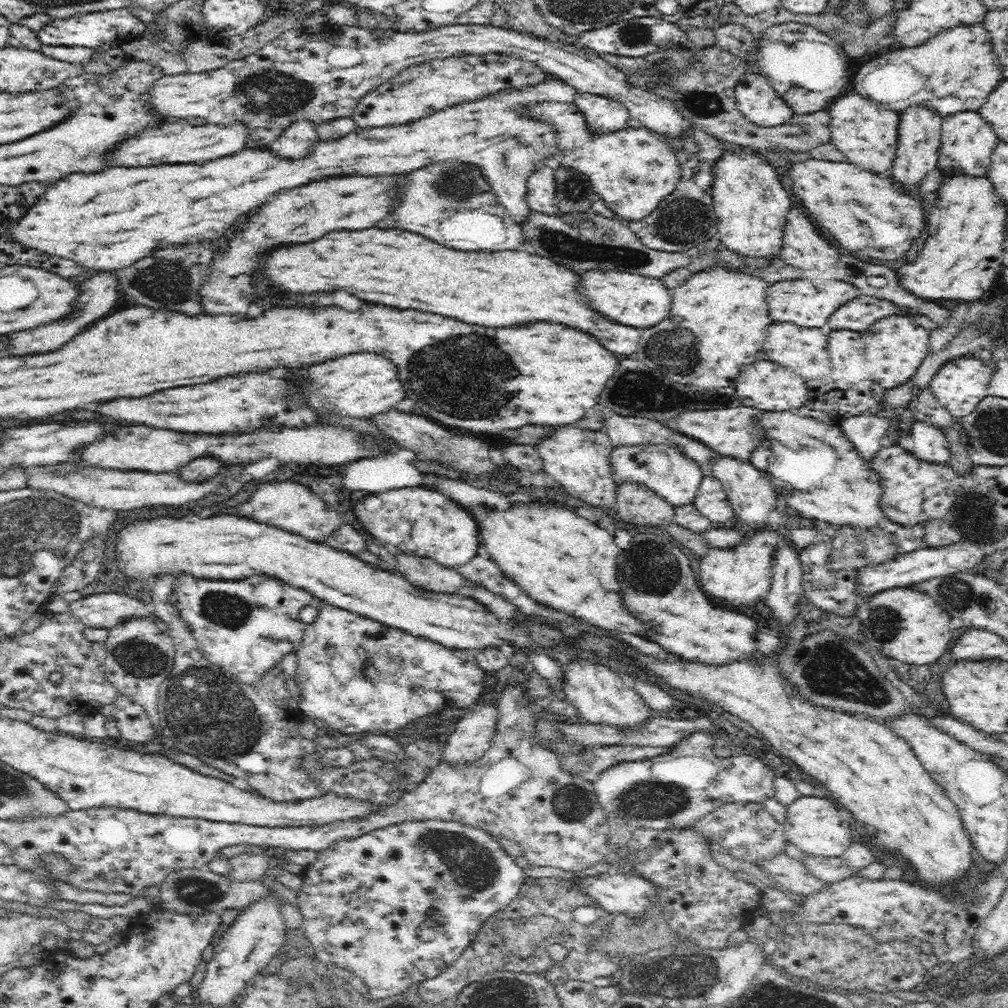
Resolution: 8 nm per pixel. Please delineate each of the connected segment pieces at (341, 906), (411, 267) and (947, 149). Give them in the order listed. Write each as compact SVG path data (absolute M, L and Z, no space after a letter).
M404 819L399 823L376 827L352 840L330 844L328 850L319 853L318 858L318 862L306 868L302 874L303 889L297 894L297 904L304 921L305 938L311 942L315 956L322 962L347 969L359 976L366 984L369 990L368 996L372 999L398 994L400 991L410 989L412 985L417 986L424 980L438 976L466 947L470 946L489 917L496 914L516 896L527 878L524 869L518 866L514 857L504 850L500 837L492 835L488 829L453 820Z
M398 228L334 232L312 244L282 248L268 264L270 276L288 290L314 292L348 288L360 300L384 302L458 318L476 326L504 326L528 320L556 320L590 332L610 352L632 354L640 330L612 324L584 308L572 292L576 276L564 266L522 250L462 252Z
M960 112L956 116L942 119L940 127L941 146L938 169L942 176L950 179L954 176L971 176L980 178L988 172L992 152L996 148L996 134L976 116L976 112Z

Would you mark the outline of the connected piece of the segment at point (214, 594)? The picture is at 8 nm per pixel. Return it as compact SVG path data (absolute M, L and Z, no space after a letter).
M182 576L176 590L178 613L201 648L202 657L248 685L260 682L268 672L280 667L286 656L296 653L307 628L307 624L300 619L300 611L306 606L315 605L317 601L312 592L282 580L278 600L276 586L266 580L266 604L260 604L254 596L256 582L260 582L256 576L236 582L196 580L192 576Z

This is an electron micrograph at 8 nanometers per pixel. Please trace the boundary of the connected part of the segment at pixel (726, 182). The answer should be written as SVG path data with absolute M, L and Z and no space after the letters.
M734 152L723 156L716 167L712 195L720 246L740 258L774 262L784 246L784 224L792 210L790 192L782 188L774 168L758 153Z

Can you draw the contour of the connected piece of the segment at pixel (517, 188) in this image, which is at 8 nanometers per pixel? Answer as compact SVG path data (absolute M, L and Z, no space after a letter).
M551 77L542 86L532 86L532 92L504 92L494 98L467 103L462 106L447 107L438 114L421 120L399 125L381 126L369 129L354 127L346 136L336 140L316 140L308 154L302 158L286 158L272 150L260 148L242 148L232 156L220 156L216 160L208 160L202 164L184 162L184 164L156 164L156 166L116 166L108 168L108 172L96 176L70 176L68 180L48 188L48 192L38 200L36 208L28 212L28 220L20 222L16 228L16 240L24 240L24 244L32 248L40 248L46 252L54 252L58 256L72 258L96 272L116 272L120 268L134 266L138 260L146 256L154 256L158 250L168 248L184 248L198 242L212 242L226 232L226 226L246 214L252 208L258 208L268 200L268 196L290 190L296 186L304 186L310 182L322 182L332 176L392 176L410 172L414 168L424 166L428 160L440 158L460 158L472 160L485 173L486 179L492 185L492 192L497 196L500 206L509 214L518 226L524 229L532 214L527 203L527 177L531 176L542 166L542 160L551 155L551 148L556 135L549 126L528 124L528 120L512 116L508 112L508 104L516 104L516 100L542 100L548 96L554 99L574 100L577 90L564 81Z

